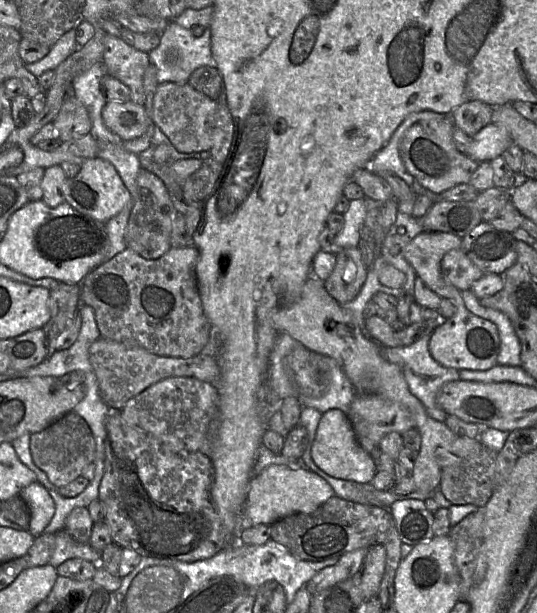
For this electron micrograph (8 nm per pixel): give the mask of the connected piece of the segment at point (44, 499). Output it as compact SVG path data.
M38 480L23 488L19 494L27 503L31 514L27 530L37 537L43 533L54 515L54 501Z

